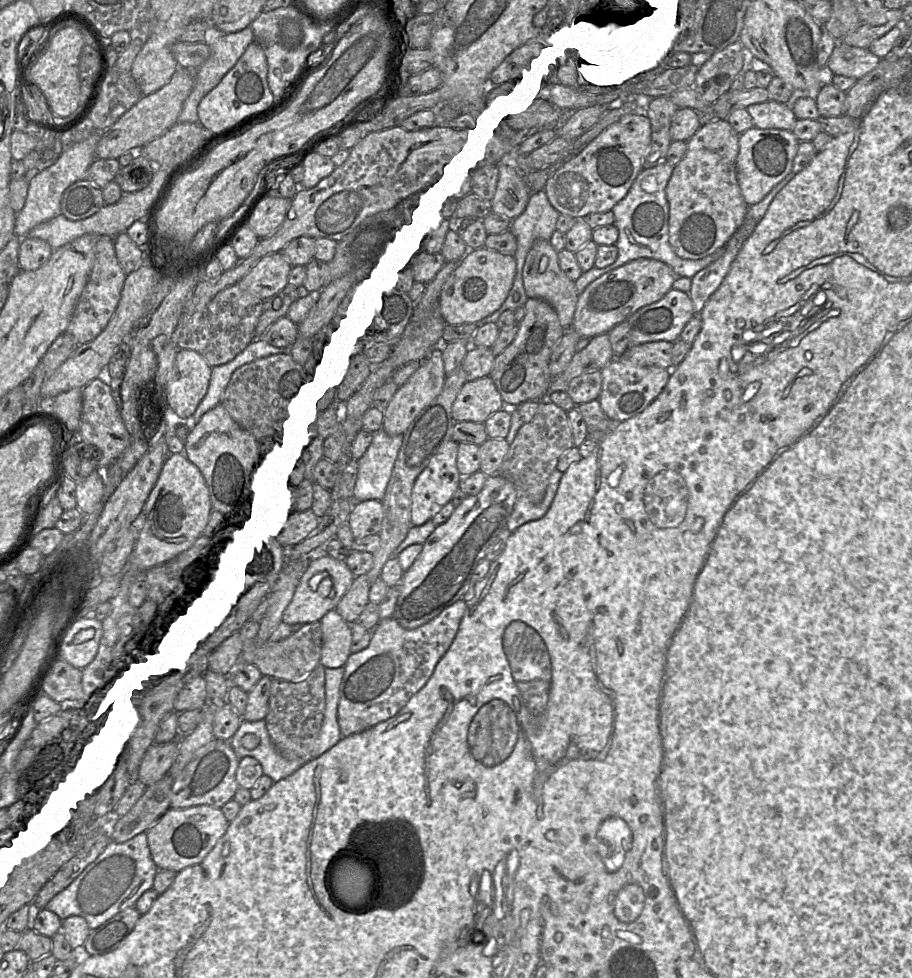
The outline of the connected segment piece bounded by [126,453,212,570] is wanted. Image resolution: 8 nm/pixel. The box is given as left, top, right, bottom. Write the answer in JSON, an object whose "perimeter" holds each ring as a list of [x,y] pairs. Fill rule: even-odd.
{"perimeter":[[[181,453],[170,454],[138,517],[138,539],[126,569],[147,570],[189,549],[203,534],[211,511],[210,493],[199,468]]]}

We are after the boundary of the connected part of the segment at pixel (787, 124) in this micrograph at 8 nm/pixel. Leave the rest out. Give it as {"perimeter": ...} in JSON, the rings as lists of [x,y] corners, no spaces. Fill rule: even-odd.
{"perimeter":[[[768,100],[746,108],[752,117],[754,127],[760,129],[782,129],[793,131],[797,118],[791,105]]]}

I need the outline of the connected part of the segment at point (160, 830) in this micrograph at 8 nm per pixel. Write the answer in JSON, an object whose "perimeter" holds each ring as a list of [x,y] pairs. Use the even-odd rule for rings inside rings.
{"perimeter":[[[198,805],[183,809],[169,808],[146,830],[148,847],[158,869],[179,872],[200,863],[225,834],[229,822],[220,808]]]}

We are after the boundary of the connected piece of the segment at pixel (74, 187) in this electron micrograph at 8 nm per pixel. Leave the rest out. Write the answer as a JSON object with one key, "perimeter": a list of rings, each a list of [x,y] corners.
{"perimeter":[[[79,180],[70,185],[60,201],[61,214],[69,220],[88,218],[104,205],[102,189],[87,180]]]}

